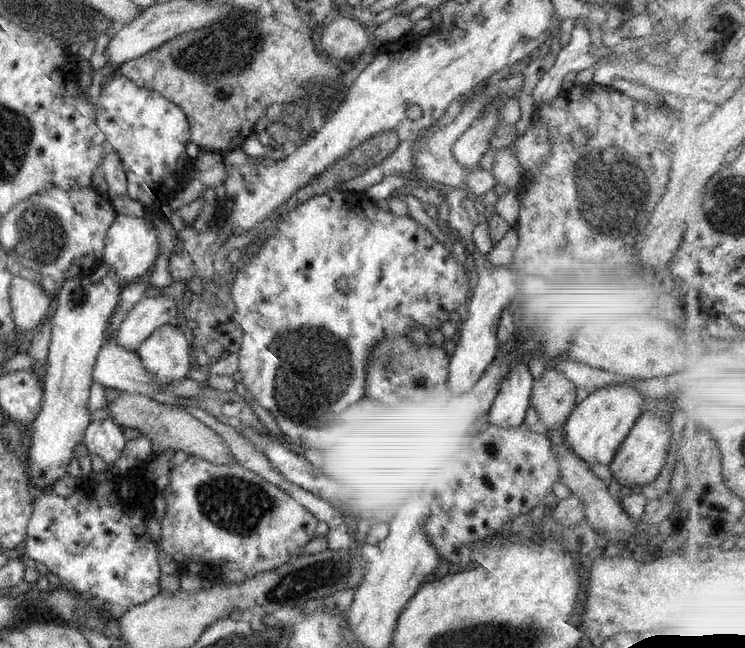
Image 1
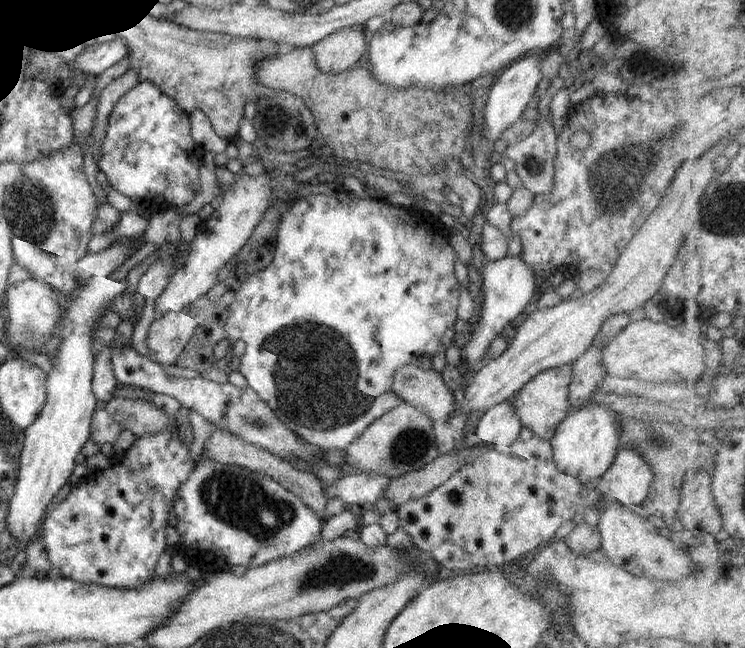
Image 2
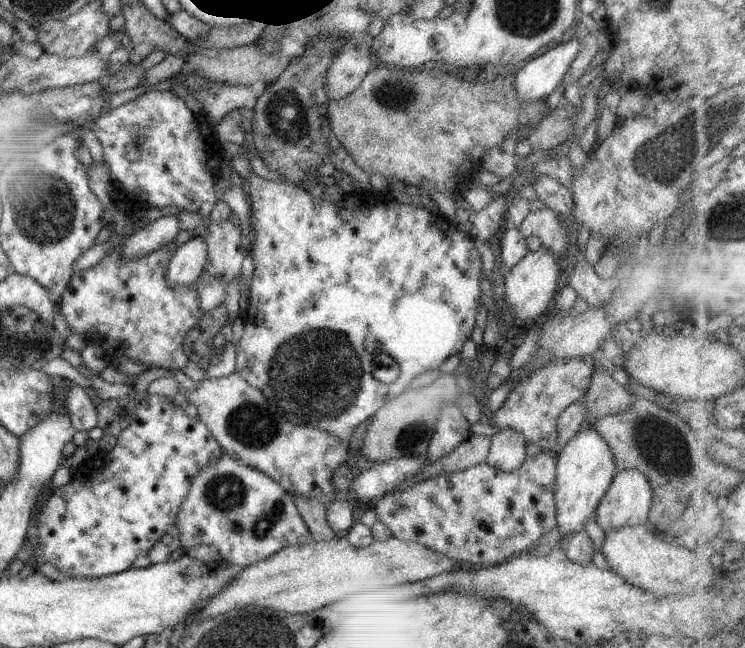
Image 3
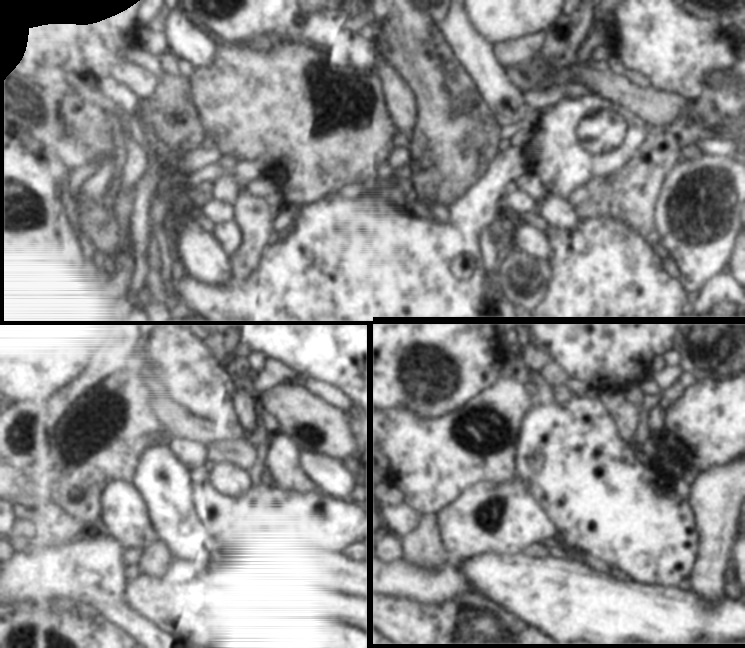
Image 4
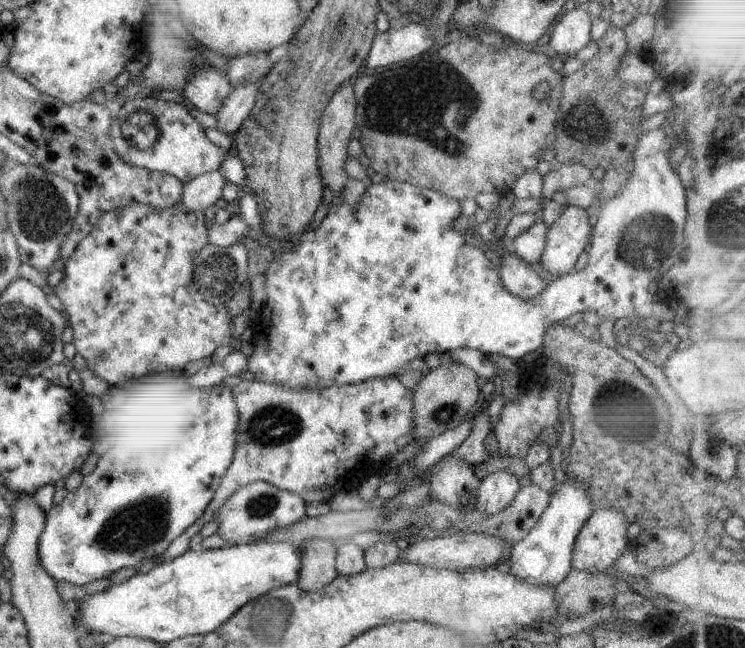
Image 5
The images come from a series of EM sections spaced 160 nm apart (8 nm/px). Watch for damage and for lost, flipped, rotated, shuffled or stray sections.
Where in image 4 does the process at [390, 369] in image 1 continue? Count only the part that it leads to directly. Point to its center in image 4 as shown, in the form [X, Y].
[284, 465]

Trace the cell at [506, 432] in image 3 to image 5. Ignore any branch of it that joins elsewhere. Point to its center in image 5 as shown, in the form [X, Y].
[495, 491]

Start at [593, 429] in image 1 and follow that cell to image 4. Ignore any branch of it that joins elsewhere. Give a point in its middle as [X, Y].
[165, 482]

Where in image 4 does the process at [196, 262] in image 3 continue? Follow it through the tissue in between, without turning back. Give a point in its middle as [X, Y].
[531, 240]

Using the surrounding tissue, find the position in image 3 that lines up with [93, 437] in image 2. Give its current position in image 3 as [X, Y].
[83, 433]

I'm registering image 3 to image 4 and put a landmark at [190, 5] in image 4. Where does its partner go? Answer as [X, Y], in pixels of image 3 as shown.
[560, 16]

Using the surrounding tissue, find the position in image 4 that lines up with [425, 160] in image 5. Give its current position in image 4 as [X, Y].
[320, 165]

